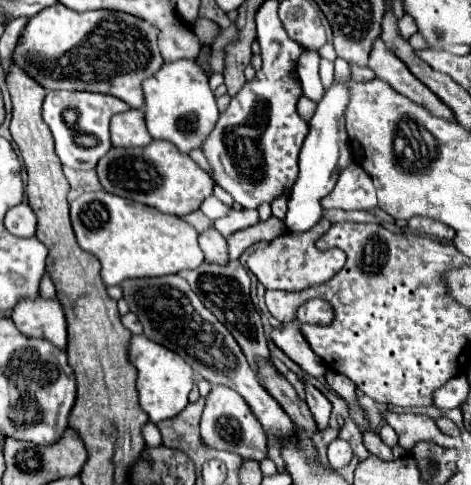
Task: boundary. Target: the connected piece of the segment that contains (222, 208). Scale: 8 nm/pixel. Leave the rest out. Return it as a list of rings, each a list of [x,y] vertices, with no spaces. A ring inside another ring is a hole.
[[[208,196],[208,198],[202,202],[200,210],[202,210],[210,220],[218,220],[218,218],[222,218],[226,212],[230,212],[230,210],[232,210],[232,206],[222,204],[216,196]]]

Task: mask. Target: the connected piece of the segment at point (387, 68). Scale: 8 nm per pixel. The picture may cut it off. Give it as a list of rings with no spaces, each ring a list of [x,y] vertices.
[[[382,38],[374,40],[368,68],[374,70],[376,78],[388,82],[396,92],[408,96],[416,104],[422,104],[436,116],[442,116],[446,120],[454,118],[450,108],[446,108],[446,104],[442,104],[442,100],[438,100],[438,96],[434,96],[434,92],[430,92],[430,88],[426,88],[414,74],[410,74],[406,64],[402,60],[398,60],[398,56],[394,56],[394,52],[390,52],[386,48]]]

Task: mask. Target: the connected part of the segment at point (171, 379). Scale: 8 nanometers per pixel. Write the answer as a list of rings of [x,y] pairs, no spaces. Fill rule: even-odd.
[[[134,334],[128,344],[128,360],[138,372],[138,396],[140,396],[140,406],[146,410],[152,422],[160,422],[166,418],[176,416],[182,412],[188,404],[188,394],[194,386],[192,380],[192,368],[186,364],[176,352],[170,352],[168,348],[152,342],[144,334]]]

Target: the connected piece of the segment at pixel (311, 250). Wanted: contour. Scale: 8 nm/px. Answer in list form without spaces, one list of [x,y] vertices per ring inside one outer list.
[[[322,218],[314,228],[306,232],[284,232],[282,236],[274,238],[266,248],[256,248],[248,258],[248,268],[256,274],[256,278],[266,289],[300,291],[329,280],[339,272],[346,262],[346,254],[339,248],[321,251],[315,242],[331,226],[330,220]]]

